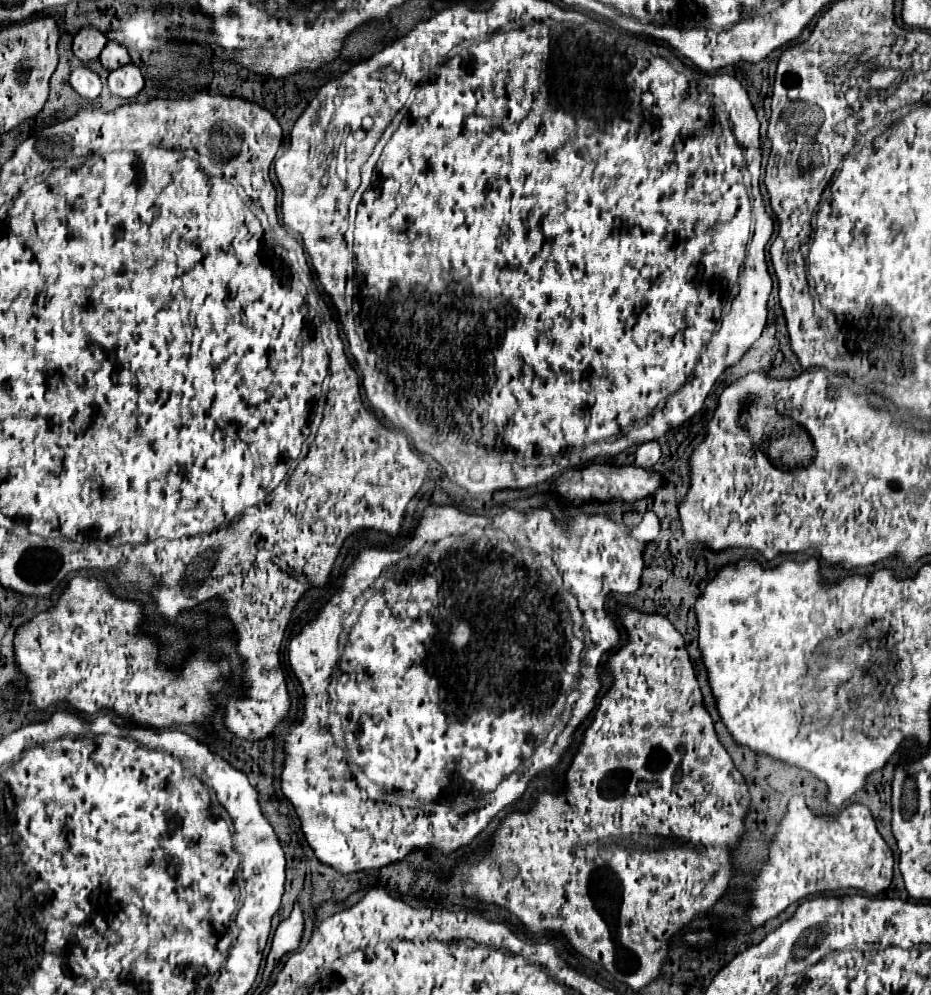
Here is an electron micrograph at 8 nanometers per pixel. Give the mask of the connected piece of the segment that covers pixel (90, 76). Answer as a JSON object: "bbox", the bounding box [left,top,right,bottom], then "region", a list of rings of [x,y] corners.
{"bbox":[69,67,101,99],"region":[[[87,67],[73,69],[73,73],[69,77],[69,83],[83,99],[95,99],[101,93],[101,81],[99,81],[97,73],[87,69]]]}

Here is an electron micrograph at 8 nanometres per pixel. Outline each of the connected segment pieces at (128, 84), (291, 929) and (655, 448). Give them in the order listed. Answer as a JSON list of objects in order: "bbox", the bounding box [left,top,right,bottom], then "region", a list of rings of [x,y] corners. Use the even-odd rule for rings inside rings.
[{"bbox":[107,63,143,99],"region":[[[129,63],[129,65],[119,67],[119,69],[115,69],[115,71],[109,73],[107,85],[109,85],[111,95],[129,99],[129,97],[137,95],[143,89],[143,75],[141,75],[141,71],[139,71],[137,65]]]},{"bbox":[263,901,305,977],"region":[[[297,901],[291,915],[279,923],[279,927],[273,935],[271,949],[266,958],[266,967],[263,972],[264,977],[271,976],[282,955],[289,953],[289,951],[295,951],[299,947],[301,937],[303,937],[303,927],[305,927],[303,925],[303,909]]]},{"bbox":[635,441,661,469],"region":[[[647,441],[635,451],[635,465],[643,469],[653,469],[653,465],[661,459],[661,447],[657,441]]]}]

